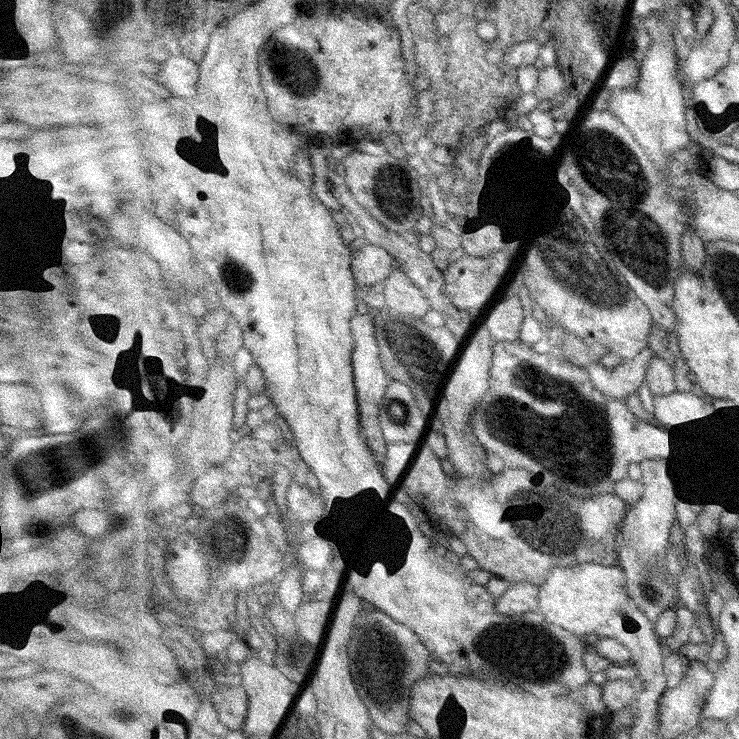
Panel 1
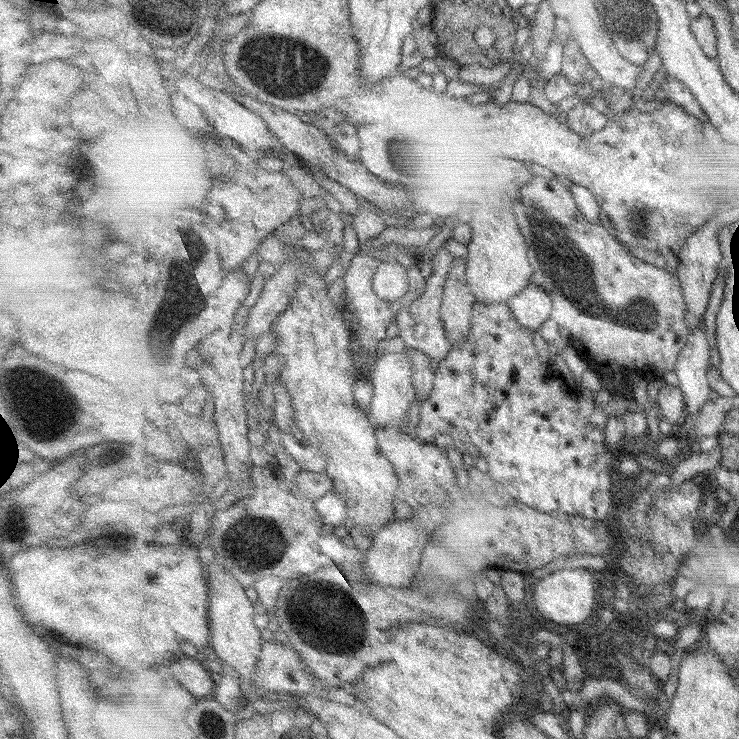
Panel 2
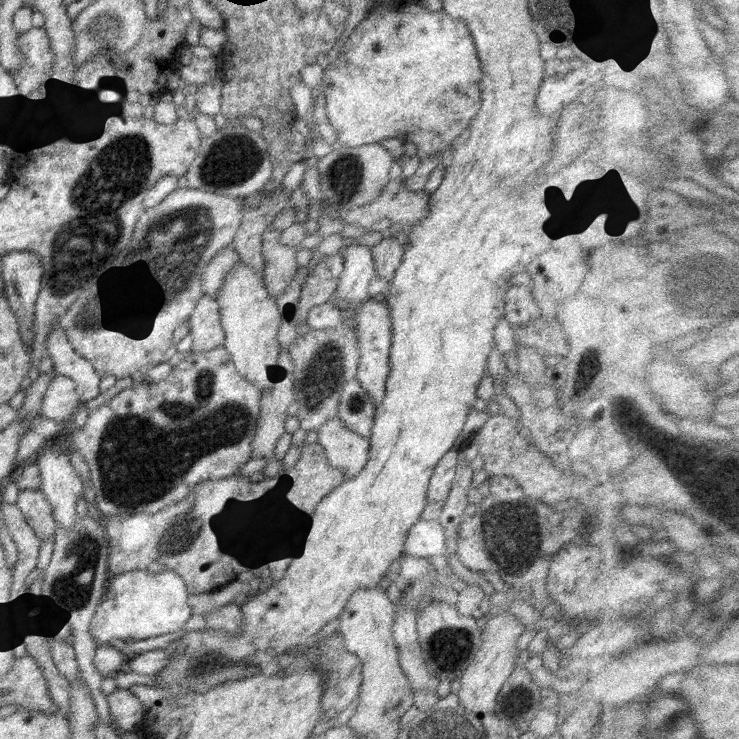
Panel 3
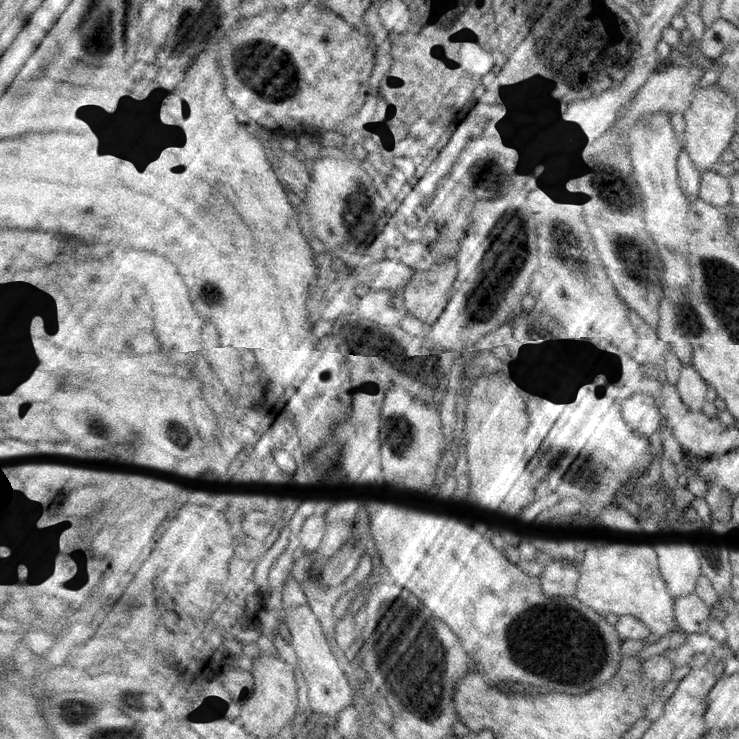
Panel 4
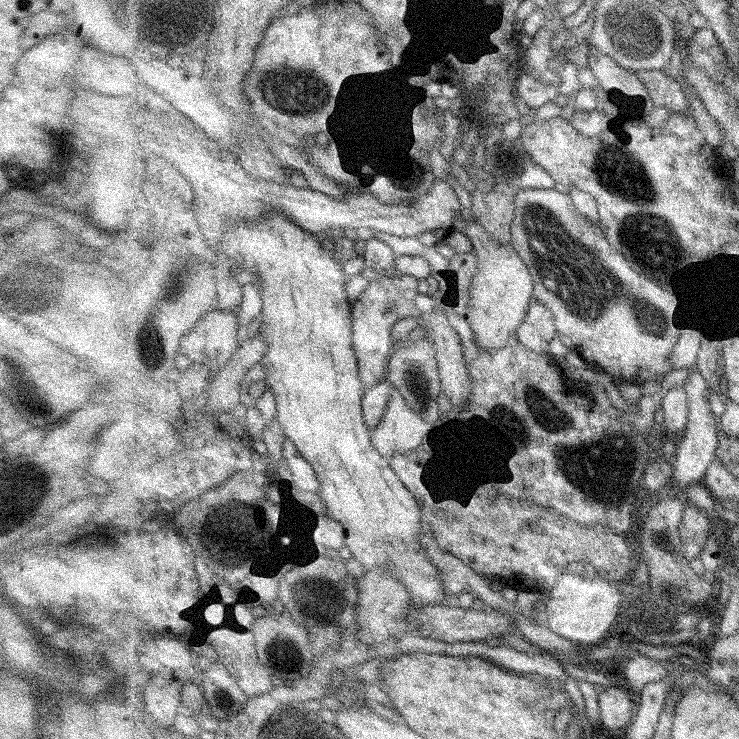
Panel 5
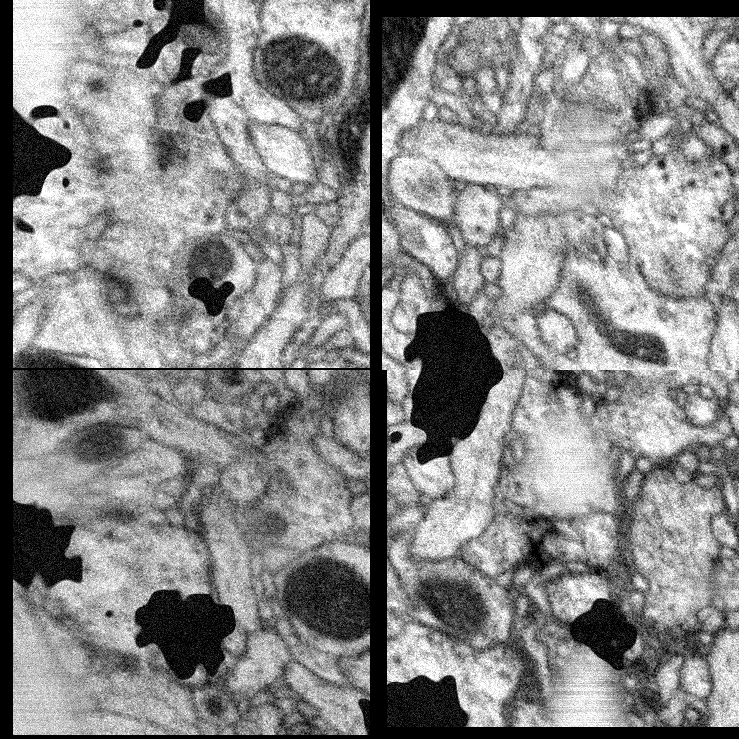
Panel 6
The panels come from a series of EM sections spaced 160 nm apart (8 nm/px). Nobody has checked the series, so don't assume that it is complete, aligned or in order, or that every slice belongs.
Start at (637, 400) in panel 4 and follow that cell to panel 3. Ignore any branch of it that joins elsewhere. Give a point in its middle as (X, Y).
(65, 362)

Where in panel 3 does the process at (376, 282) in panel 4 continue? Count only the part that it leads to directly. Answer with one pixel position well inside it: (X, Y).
(385, 255)

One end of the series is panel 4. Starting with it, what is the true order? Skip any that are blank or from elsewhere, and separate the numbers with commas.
4, 1, 3, 5, 2, 6

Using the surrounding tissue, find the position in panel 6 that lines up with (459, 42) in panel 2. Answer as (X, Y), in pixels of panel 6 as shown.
(479, 73)

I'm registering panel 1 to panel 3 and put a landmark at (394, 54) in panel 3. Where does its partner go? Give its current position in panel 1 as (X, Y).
(353, 58)

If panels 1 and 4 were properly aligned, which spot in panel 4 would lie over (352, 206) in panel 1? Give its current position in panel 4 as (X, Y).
(326, 213)

